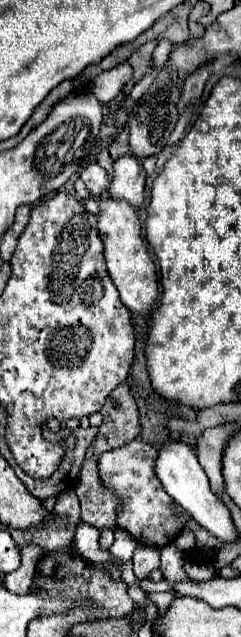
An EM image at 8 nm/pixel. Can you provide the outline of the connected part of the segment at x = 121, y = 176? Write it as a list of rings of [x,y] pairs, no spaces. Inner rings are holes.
[[[124,155],[114,163],[114,179],[108,193],[112,199],[122,199],[138,209],[144,203],[144,179],[146,173],[140,159],[134,155]]]

